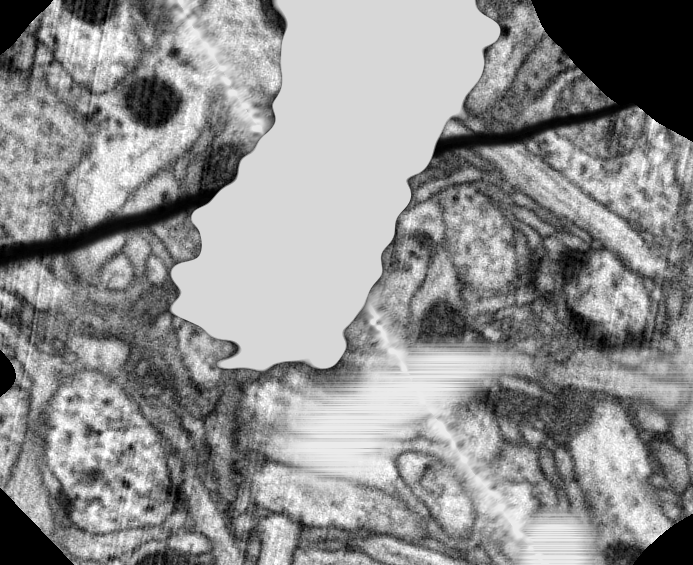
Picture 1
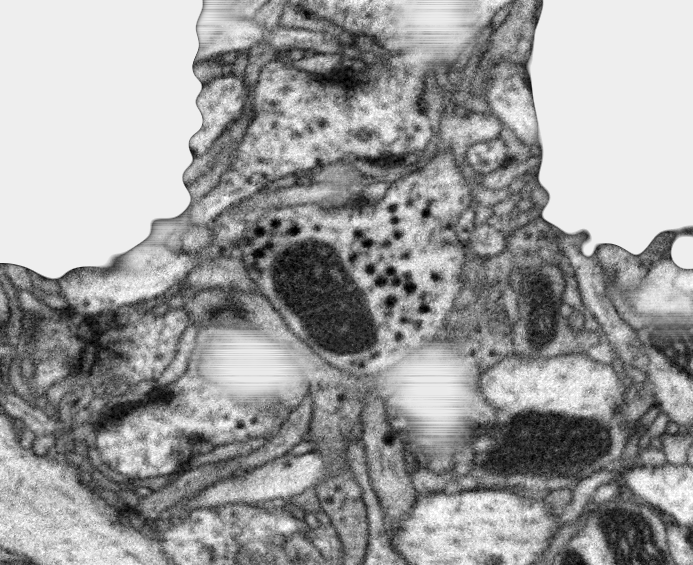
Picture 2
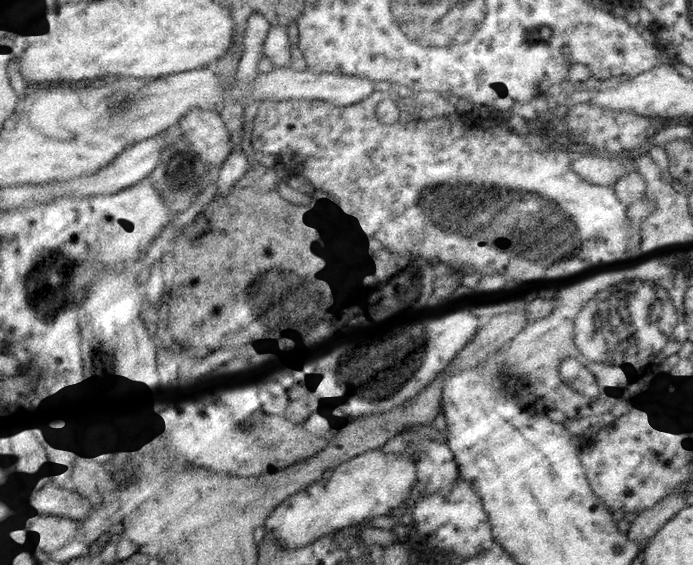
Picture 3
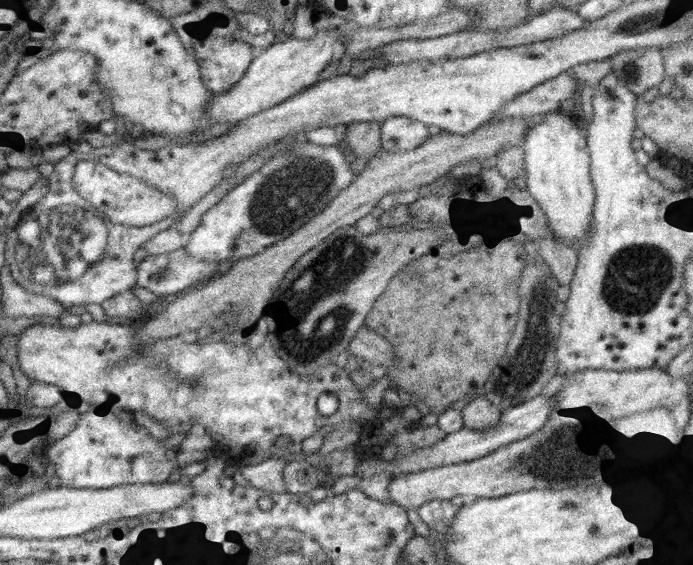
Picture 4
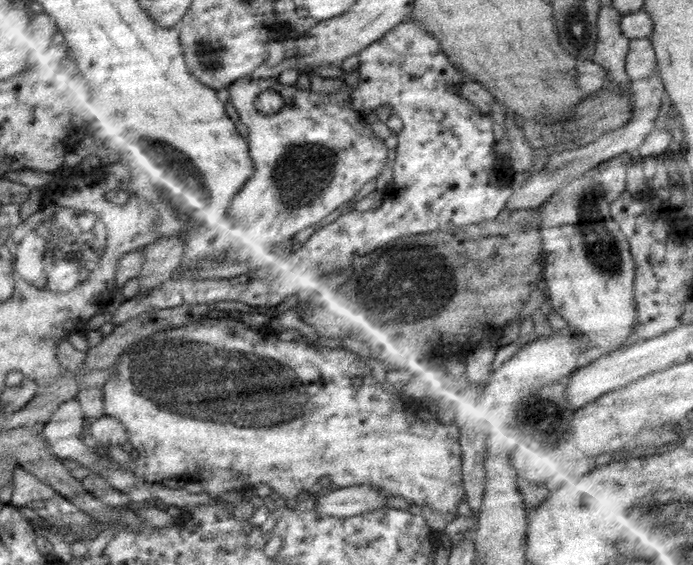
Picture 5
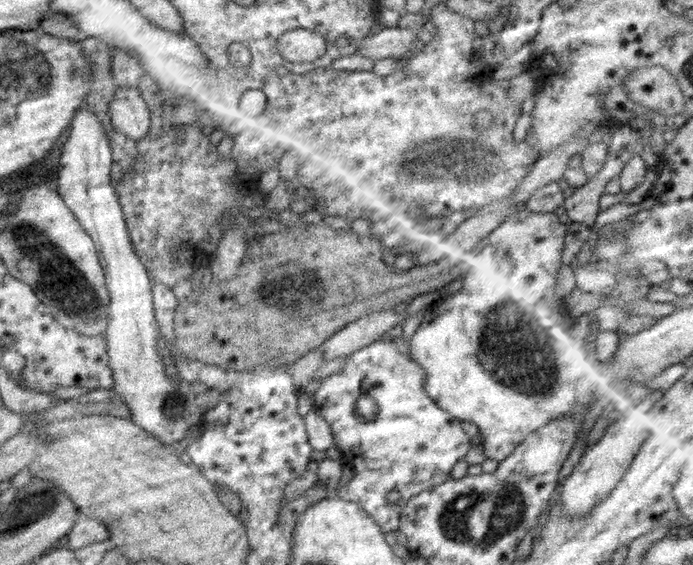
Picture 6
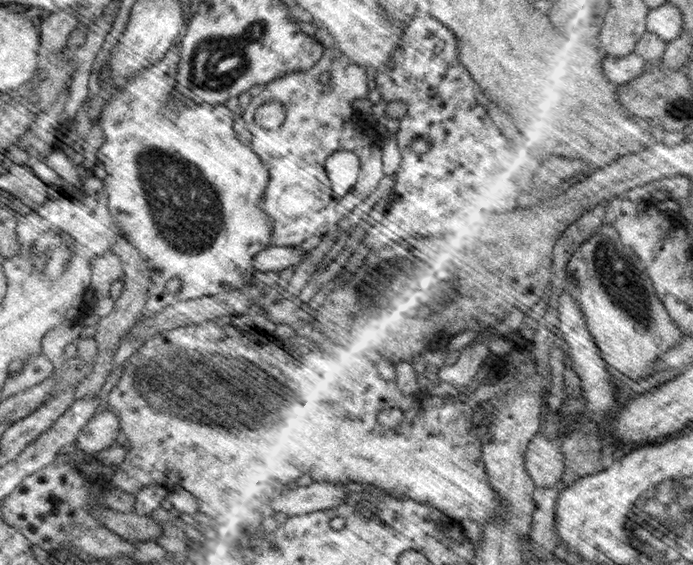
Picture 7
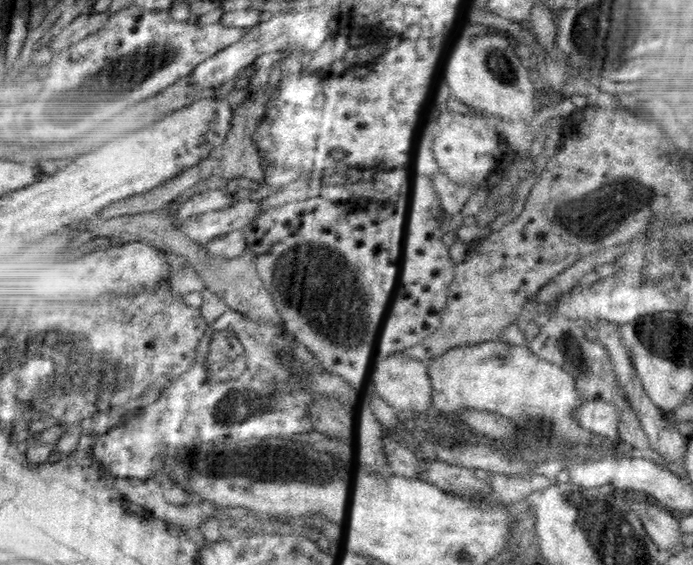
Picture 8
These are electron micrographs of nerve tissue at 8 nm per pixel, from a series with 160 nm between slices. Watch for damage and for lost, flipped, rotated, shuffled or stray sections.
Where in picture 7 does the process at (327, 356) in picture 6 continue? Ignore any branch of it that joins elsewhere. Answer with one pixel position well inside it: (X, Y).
(274, 259)

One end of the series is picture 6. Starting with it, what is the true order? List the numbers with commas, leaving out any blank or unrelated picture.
6, 7, 5, 3, 4, 1, 2, 8

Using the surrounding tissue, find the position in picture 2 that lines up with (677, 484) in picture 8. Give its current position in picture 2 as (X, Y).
(684, 486)

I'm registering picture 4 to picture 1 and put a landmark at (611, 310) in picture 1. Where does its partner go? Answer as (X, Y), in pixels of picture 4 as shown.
(123, 444)

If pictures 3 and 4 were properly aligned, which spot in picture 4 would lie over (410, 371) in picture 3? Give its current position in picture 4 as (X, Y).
(270, 178)

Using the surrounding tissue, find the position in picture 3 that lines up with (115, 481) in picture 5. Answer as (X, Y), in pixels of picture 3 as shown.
(601, 124)

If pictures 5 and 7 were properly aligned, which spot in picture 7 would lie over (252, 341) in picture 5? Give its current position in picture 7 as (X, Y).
(243, 344)

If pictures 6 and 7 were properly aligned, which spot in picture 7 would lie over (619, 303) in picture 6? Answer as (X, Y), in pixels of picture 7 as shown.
(68, 233)

